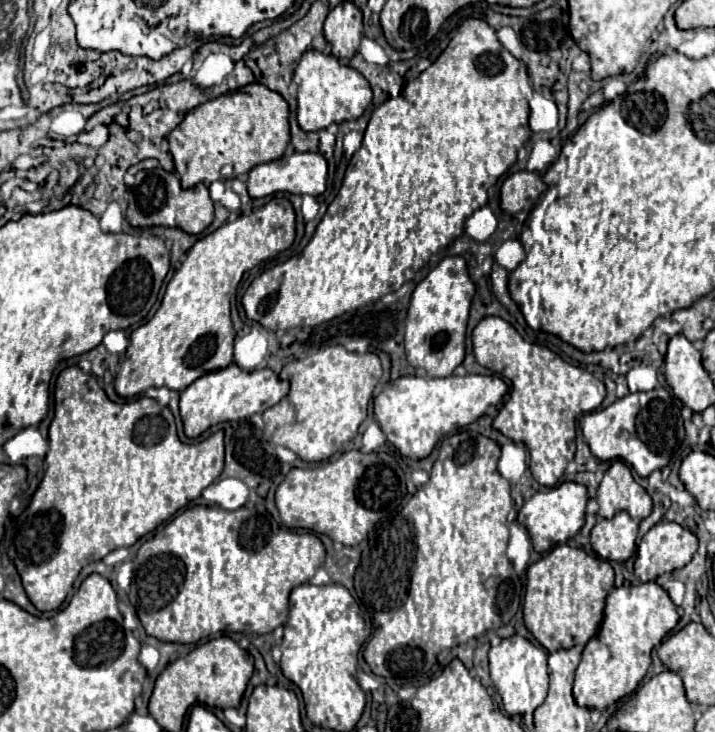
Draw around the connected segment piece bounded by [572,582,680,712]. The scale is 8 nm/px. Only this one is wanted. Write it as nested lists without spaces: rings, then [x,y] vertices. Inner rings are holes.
[[[656,582],[640,586],[622,586],[608,594],[604,622],[600,632],[584,646],[582,660],[576,668],[574,700],[578,706],[606,710],[620,698],[636,690],[652,662],[652,648],[678,624],[680,614],[666,590]]]

